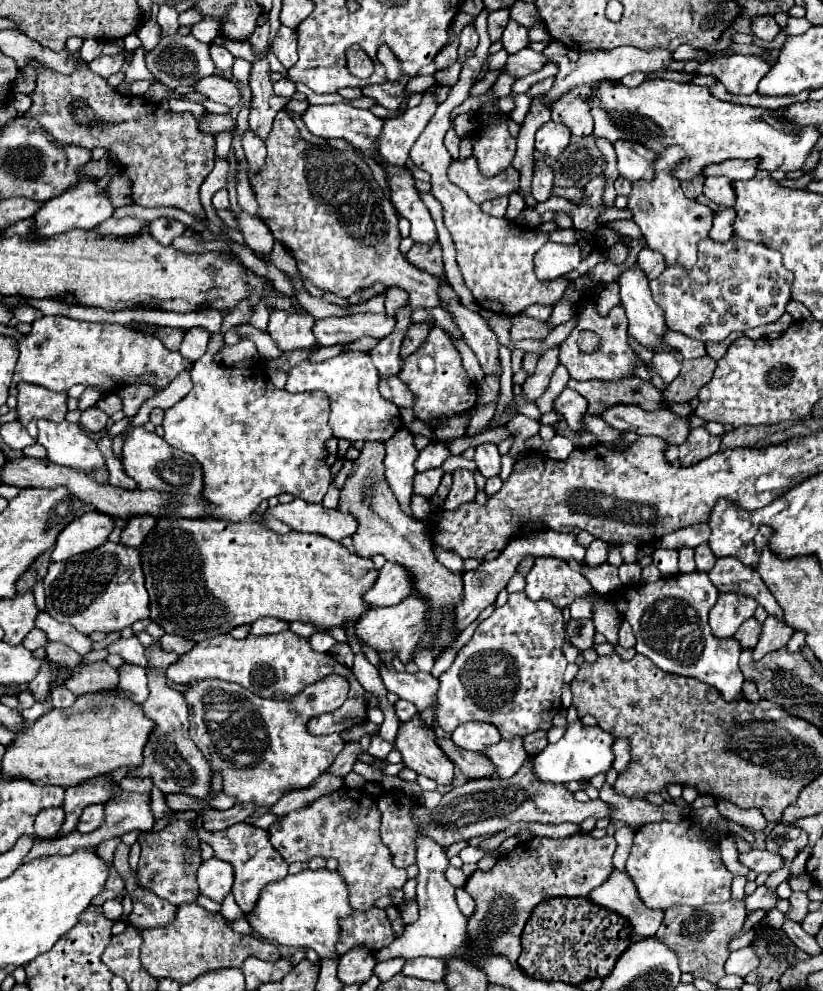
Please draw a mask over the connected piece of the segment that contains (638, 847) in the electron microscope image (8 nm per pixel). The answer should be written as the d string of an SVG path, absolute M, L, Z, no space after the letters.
M690 820L678 824L652 822L638 828L634 846L626 860L626 872L634 880L642 902L648 908L668 910L672 906L702 906L730 900L732 874L720 860L716 844L704 836L704 830Z

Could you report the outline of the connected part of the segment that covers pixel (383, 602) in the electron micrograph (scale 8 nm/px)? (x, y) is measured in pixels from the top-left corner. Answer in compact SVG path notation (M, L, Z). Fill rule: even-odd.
M386 562L384 568L380 570L380 576L378 576L376 584L366 592L364 600L372 608L400 604L406 596L412 594L412 590L414 590L412 580L414 580L412 574L404 566Z

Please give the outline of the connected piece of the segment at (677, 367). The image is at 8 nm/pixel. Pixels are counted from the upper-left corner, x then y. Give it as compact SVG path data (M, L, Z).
M656 354L652 364L666 384L670 384L682 370L682 362L678 362L672 354Z

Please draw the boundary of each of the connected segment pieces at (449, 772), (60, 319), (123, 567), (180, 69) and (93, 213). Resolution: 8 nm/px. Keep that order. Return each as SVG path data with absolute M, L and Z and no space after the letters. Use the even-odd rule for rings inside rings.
M414 716L410 722L402 722L396 736L396 748L404 758L404 766L416 774L432 778L440 786L450 786L454 780L454 764L444 756L436 744L432 728L424 728L420 718Z
M42 316L32 324L32 332L18 340L20 348L20 358L16 364L16 376L10 388L10 394L16 396L16 384L20 380L30 382L30 384L40 384L46 386L48 390L54 392L66 392L74 384L84 384L84 386L94 386L108 392L116 392L120 388L132 386L132 384L150 384L156 390L164 390L180 372L190 372L192 370L192 360L184 358L180 352L168 350L160 338L148 336L144 332L130 330L128 326L122 324L92 324L92 322L80 322L72 320L66 316Z
M106 542L86 556L82 554L66 562L52 562L44 576L44 590L46 612L54 620L72 624L84 634L124 630L138 620L146 620L150 614L140 552L124 544Z
M160 6L160 12L156 16L160 28L162 28L162 38L160 42L156 44L154 50L146 52L146 66L148 70L152 72L152 76L166 84L168 88L176 90L176 92L194 92L194 84L210 74L214 74L216 66L210 58L210 52L208 52L208 44L204 42L198 42L194 36L180 36L178 34L178 28L180 28L180 22L178 22L178 12L174 12L172 8L168 6Z
M80 180L74 188L44 202L44 206L34 214L36 234L42 238L50 238L76 228L96 228L98 224L108 220L112 214L114 214L114 206L108 198L108 192L100 190L94 180Z

